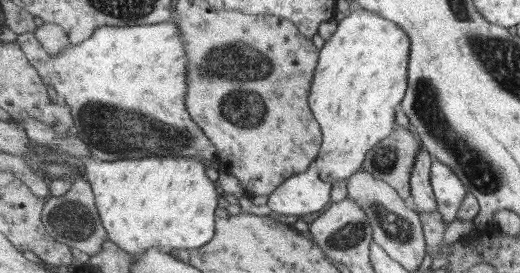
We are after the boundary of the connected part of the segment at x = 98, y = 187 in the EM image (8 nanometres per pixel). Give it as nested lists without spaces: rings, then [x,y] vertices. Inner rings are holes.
[[[143,157],[141,159],[119,161],[87,161],[87,159],[85,159],[85,163],[82,167],[83,178],[89,183],[95,193],[95,204],[97,209],[99,209],[99,213],[101,213],[103,225],[105,225],[105,229],[107,229],[107,233],[109,233],[109,240],[112,240],[113,243],[117,243],[121,249],[125,249],[127,253],[133,254],[134,256],[143,255],[147,249],[153,247],[159,247],[170,252],[175,249],[199,249],[213,239],[216,233],[217,209],[222,206],[221,190],[217,182],[213,182],[207,177],[205,168],[205,163],[195,157]]]

